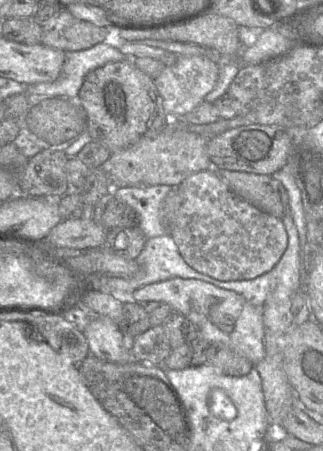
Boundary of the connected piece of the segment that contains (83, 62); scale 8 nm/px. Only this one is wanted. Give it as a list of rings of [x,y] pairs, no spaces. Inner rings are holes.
[[[104,42],[80,51],[65,51],[65,60],[59,77],[50,83],[30,84],[28,94],[45,97],[68,97],[77,101],[85,76],[109,62],[128,60],[134,63],[137,56],[126,55]]]

